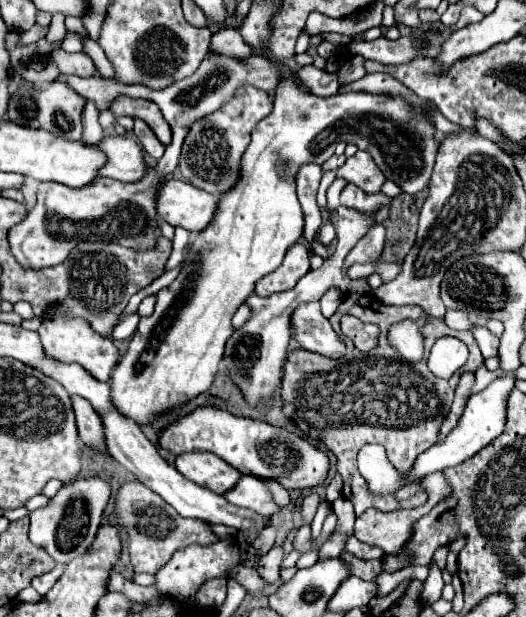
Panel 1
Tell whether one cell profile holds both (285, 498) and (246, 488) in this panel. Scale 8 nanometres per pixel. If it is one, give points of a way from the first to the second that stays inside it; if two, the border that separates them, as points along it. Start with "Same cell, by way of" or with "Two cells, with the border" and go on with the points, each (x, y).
Two cells, with the border (264, 480), (264, 482), (268, 485), (268, 488), (271, 490), (271, 493), (273, 494), (275, 503), (278, 503), (280, 506), (283, 507)

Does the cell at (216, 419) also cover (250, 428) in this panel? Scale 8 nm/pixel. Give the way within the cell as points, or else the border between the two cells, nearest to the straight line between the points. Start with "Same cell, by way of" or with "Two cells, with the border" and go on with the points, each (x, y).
Same cell, by way of (235, 424)

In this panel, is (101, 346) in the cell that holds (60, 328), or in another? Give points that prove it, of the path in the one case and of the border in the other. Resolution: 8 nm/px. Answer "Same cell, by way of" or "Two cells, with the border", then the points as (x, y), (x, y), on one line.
Same cell, by way of (81, 341)

